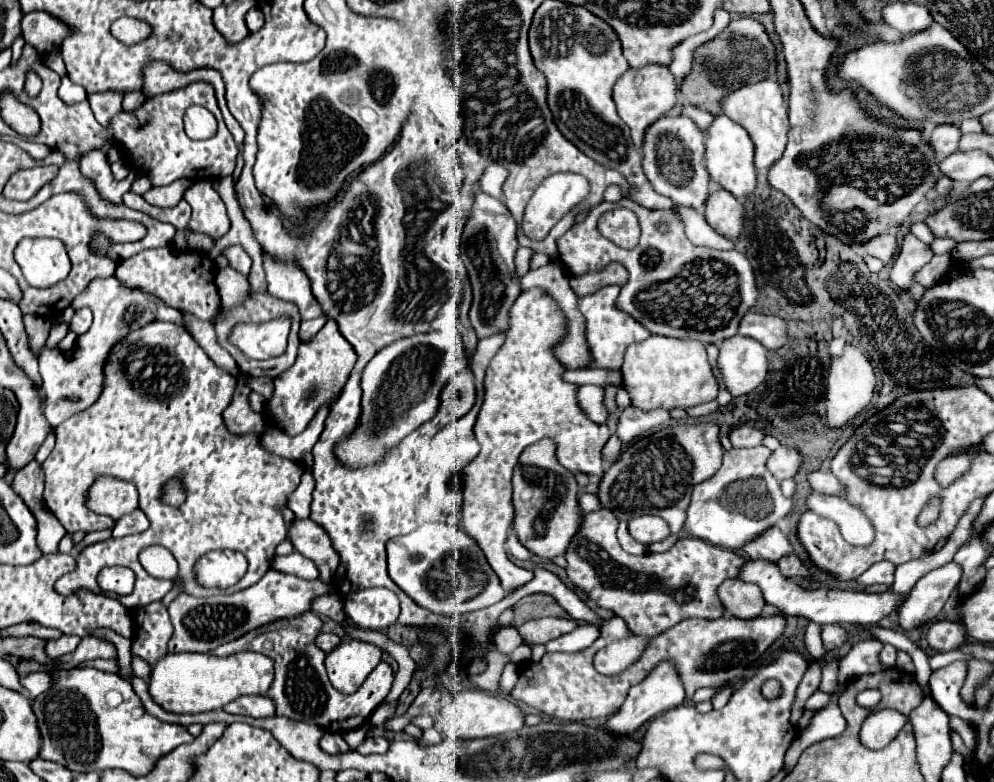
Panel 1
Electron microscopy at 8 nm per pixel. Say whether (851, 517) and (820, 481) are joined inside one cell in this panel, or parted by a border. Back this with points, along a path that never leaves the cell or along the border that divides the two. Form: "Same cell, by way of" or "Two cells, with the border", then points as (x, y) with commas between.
Two cells, with the border (811, 491), (819, 492), (820, 494), (828, 496), (835, 496), (840, 498), (846, 497)

